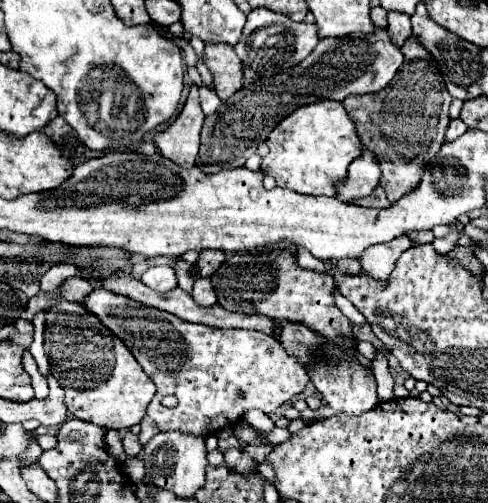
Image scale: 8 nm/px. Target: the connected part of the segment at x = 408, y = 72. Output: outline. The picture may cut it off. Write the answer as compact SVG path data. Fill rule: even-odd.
M414 37L404 43L402 53L406 61L398 69L388 89L360 97L346 97L342 101L348 117L352 117L356 125L360 141L378 157L382 169L380 185L386 189L390 203L396 203L404 195L412 193L416 185L420 185L424 167L436 157L444 143L450 123L448 107L452 101L444 89L442 77L438 75L436 63Z

